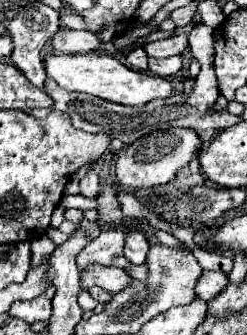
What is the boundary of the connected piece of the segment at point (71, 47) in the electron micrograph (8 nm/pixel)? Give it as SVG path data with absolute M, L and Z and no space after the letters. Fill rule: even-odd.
M59 29L53 39L51 39L51 47L59 53L89 53L89 51L97 51L101 47L101 39L97 39L91 31L75 31L75 29Z

